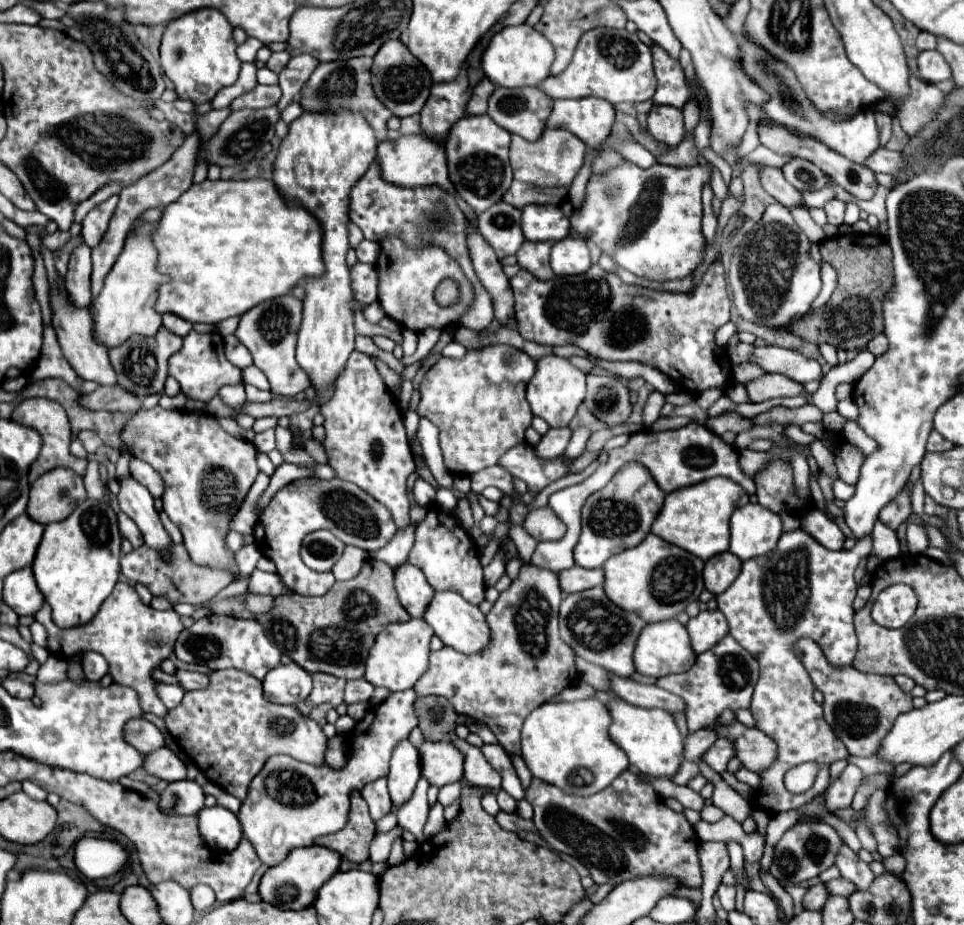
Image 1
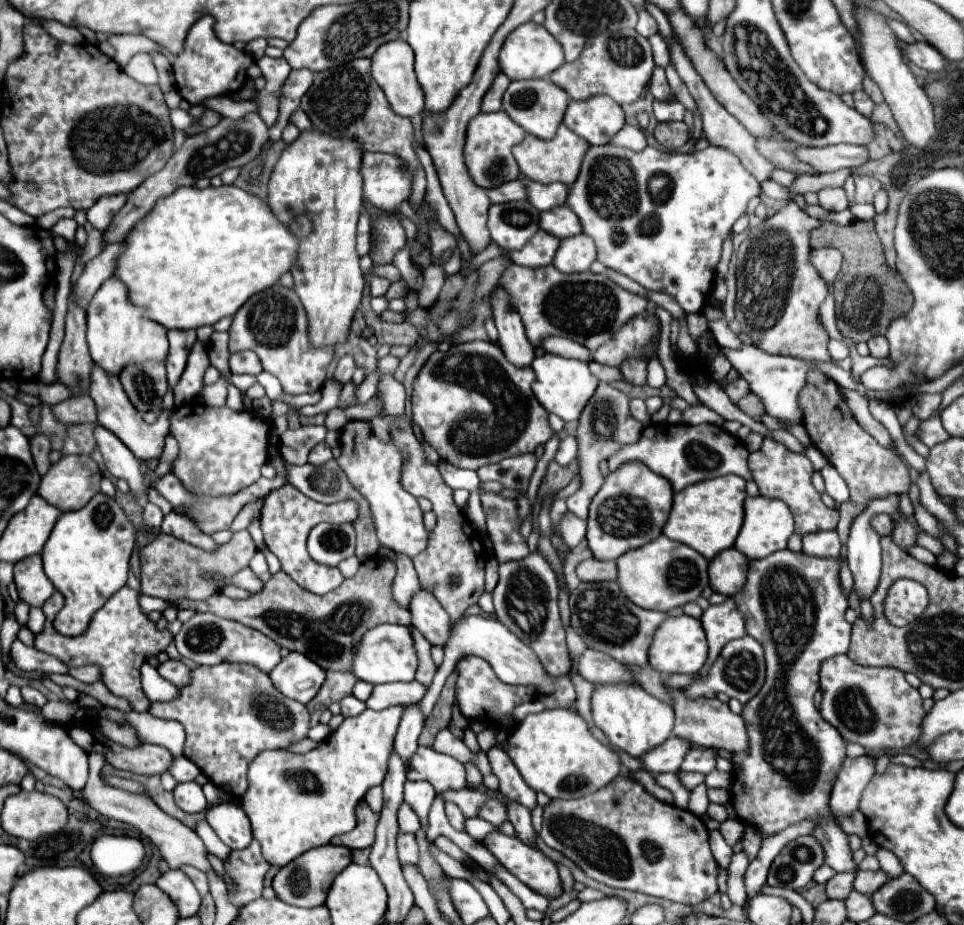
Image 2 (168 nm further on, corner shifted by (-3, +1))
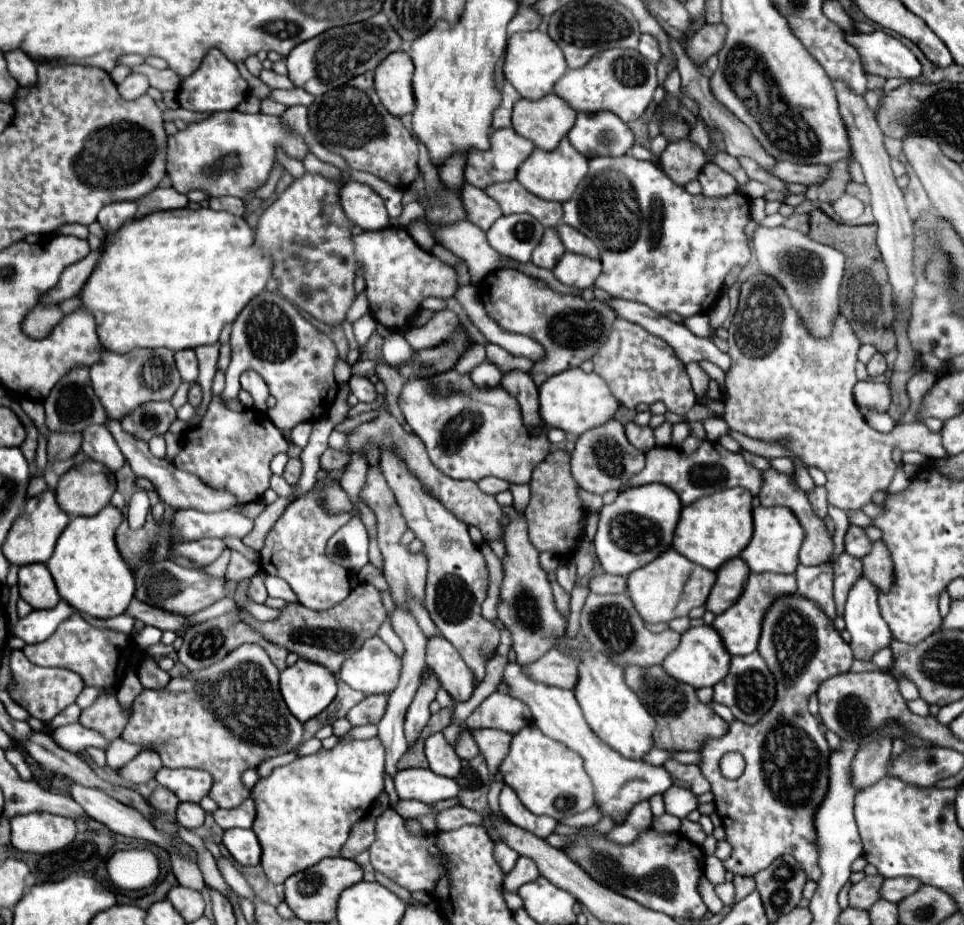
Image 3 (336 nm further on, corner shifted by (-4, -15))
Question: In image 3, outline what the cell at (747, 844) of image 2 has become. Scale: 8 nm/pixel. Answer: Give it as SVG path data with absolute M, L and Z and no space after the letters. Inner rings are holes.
M735 876L733 878L733 884L735 884L735 890L737 890L737 900L745 898L749 892L755 890L753 876Z

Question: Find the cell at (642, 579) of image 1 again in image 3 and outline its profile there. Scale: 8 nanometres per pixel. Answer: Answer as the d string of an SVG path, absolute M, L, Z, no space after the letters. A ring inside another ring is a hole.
M673 548L661 554L657 560L649 562L645 568L637 568L627 576L627 594L633 600L639 616L649 622L671 622L673 618L687 616L691 608L703 606L711 588L715 584L715 572L687 560Z

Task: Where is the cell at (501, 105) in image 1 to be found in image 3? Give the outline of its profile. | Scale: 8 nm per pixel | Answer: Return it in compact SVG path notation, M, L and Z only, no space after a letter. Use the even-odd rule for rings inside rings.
M547 94L541 100L521 98L513 106L513 128L517 134L531 140L541 150L553 150L571 130L577 112L557 94Z

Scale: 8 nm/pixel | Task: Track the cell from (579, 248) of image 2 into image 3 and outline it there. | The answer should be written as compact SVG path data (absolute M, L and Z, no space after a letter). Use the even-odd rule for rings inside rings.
M565 252L563 258L557 262L553 274L557 276L559 282L573 286L573 288L579 288L579 290L585 290L601 274L601 262L593 260L589 256Z

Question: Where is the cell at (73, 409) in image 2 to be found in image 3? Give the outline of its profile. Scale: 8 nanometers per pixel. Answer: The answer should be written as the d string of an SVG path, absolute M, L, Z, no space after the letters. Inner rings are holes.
M49 432L49 460L69 458L81 448L81 432Z

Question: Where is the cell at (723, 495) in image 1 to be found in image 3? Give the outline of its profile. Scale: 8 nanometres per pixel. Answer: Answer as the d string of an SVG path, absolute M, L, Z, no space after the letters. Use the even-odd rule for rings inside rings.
M729 488L725 492L715 492L713 496L703 496L701 500L683 506L673 538L673 548L685 558L709 570L717 570L723 562L739 556L753 534L751 498L751 492L745 488Z

